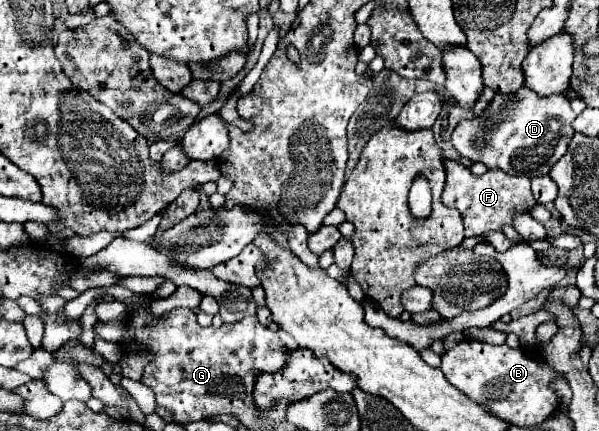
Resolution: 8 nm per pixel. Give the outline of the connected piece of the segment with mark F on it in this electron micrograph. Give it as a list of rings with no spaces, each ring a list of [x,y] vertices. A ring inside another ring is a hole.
[[[445,159],[443,165],[447,173],[443,203],[461,211],[465,223],[465,237],[483,235],[487,231],[501,231],[505,223],[511,223],[513,213],[529,211],[537,203],[531,193],[531,183],[527,175],[507,175],[499,169],[491,169],[485,175],[473,175],[469,167],[451,159]]]

